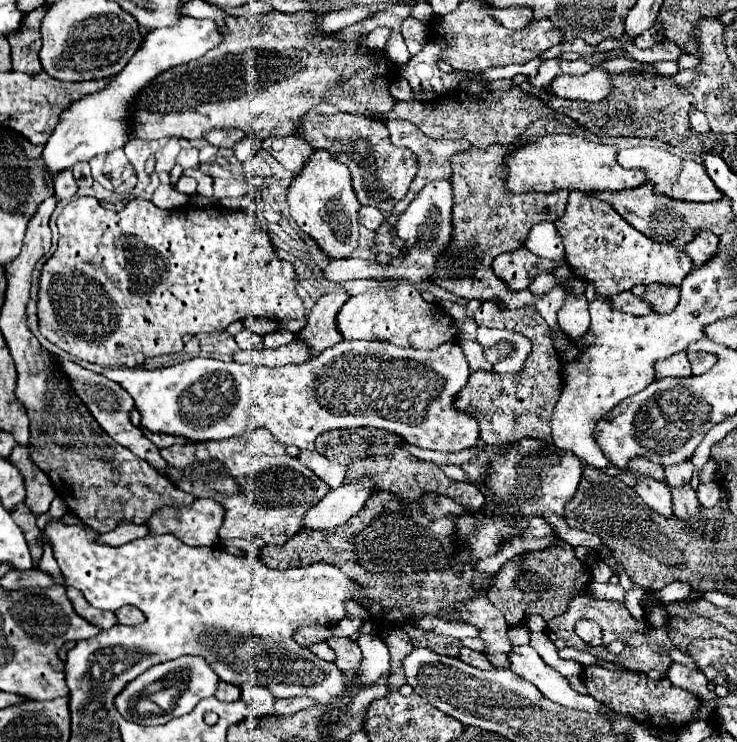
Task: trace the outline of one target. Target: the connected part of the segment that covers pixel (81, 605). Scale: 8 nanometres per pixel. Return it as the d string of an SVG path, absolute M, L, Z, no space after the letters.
M68 587L66 591L68 591L68 599L70 599L74 611L76 611L80 617L88 619L90 623L96 623L96 625L102 627L102 629L110 629L110 627L114 627L114 625L118 623L118 619L116 619L116 615L114 615L112 611L102 611L102 609L96 609L96 607L92 607L92 605L88 605L86 599L84 599L84 595L82 595L78 589Z

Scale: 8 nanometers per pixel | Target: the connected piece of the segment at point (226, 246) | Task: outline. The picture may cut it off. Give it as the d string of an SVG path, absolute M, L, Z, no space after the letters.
M88 195L76 197L74 201L70 201L63 208L56 221L60 235L58 247L48 257L48 261L44 263L44 267L40 271L38 301L36 301L36 315L38 315L40 333L50 343L58 345L60 349L64 349L66 353L70 353L76 359L90 361L90 363L96 363L96 365L108 367L108 369L118 369L118 367L136 367L136 365L144 363L144 359L148 359L148 357L180 351L182 335L224 331L230 323L244 321L248 317L264 317L264 319L272 319L272 321L302 319L304 317L306 309L304 309L304 301L296 293L298 275L296 275L294 265L276 255L276 249L272 247L268 233L264 233L256 225L252 215L248 215L246 211L232 211L232 209L224 209L224 207L208 207L204 211L204 209L196 209L192 205L184 205L178 209L166 211L166 209L158 209L150 201L134 199L134 201L128 201L120 213L116 213L116 211L104 209L94 197L88 197Z

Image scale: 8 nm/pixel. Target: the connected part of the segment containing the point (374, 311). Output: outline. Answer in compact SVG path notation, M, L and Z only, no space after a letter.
M388 283L350 297L338 313L338 331L346 341L388 341L398 347L436 349L444 343L460 343L460 329L456 321L438 305L422 299L420 291L410 283Z

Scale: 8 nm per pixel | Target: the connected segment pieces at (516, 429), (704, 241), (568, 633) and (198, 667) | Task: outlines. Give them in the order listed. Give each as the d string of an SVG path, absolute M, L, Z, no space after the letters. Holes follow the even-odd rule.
M494 301L482 303L474 311L478 325L486 327L508 327L522 331L532 339L532 355L528 357L528 367L520 375L496 375L486 371L474 371L460 395L456 395L456 405L464 411L476 413L480 419L480 439L488 445L504 445L520 441L522 437L540 437L542 441L550 439L550 417L552 407L556 405L556 395L560 395L560 377L558 377L558 357L552 341L548 339L548 323L536 313L534 307L522 309L500 309Z
M702 231L700 237L696 237L692 243L688 243L684 247L684 253L692 259L692 271L694 269L700 269L704 263L708 263L716 251L718 251L718 243L720 243L720 237L710 233L710 231Z
M578 595L576 599L572 599L572 607L568 607L568 611L562 615L562 617L556 617L552 619L552 623L548 623L546 627L546 635L550 637L550 641L556 645L558 649L558 643L566 645L566 647L574 647L578 651L588 651L588 653L596 653L596 655L602 655L606 657L606 661L610 663L620 663L622 667L626 667L628 671L634 671L634 673L648 673L648 671L660 671L662 675L666 675L666 671L670 669L672 665L672 657L670 657L670 651L672 649L678 649L672 639L668 637L668 625L664 623L664 627L660 629L654 629L648 619L644 617L642 621L634 619L630 615L630 611L624 607L624 603L620 601L596 601L592 599L592 595ZM580 619L590 619L590 621L596 621L602 629L602 645L598 647L592 647L588 645L586 641L582 641L576 633L574 633L574 625L580 621ZM612 641L624 641L626 647L622 653L618 655L612 655L612 653L604 653L604 649L612 643Z
M182 655L172 661L150 667L140 677L136 677L128 687L124 687L120 699L116 701L118 711L138 725L164 725L174 717L190 713L198 701L216 693L218 675L212 665L200 655Z

